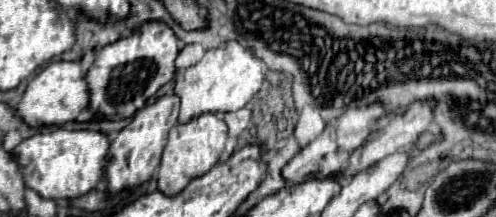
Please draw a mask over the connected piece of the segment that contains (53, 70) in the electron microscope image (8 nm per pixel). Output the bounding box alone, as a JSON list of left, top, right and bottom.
[16,62,88,126]

